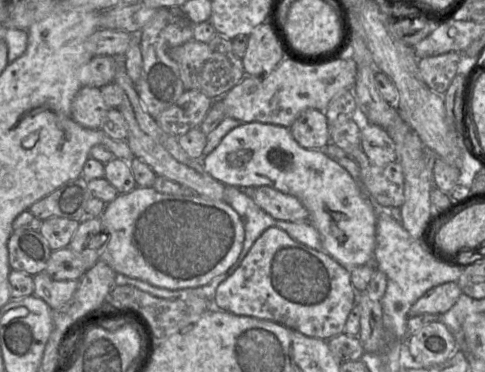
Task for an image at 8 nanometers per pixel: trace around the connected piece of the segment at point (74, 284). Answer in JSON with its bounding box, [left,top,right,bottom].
[33,272,79,310]

